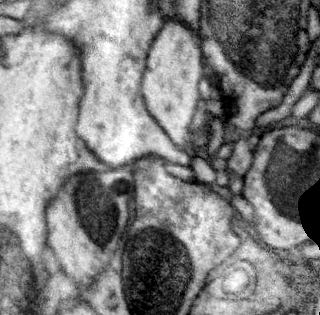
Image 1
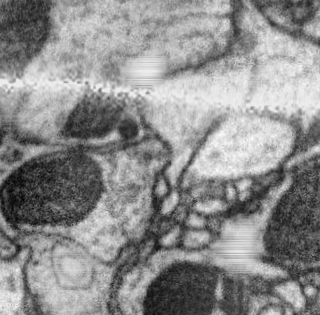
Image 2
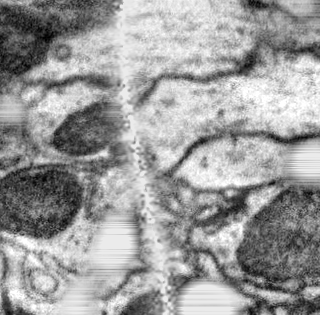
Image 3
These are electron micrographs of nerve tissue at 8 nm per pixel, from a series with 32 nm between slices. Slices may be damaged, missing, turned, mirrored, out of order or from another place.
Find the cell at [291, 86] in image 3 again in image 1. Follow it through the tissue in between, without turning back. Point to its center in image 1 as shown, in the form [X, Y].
[113, 17]

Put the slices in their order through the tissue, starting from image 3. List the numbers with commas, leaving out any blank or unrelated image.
3, 1, 2

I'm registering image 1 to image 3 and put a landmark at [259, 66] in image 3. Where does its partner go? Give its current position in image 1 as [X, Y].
[83, 30]

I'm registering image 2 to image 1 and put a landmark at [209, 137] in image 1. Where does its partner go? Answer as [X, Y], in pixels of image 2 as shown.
[202, 201]

